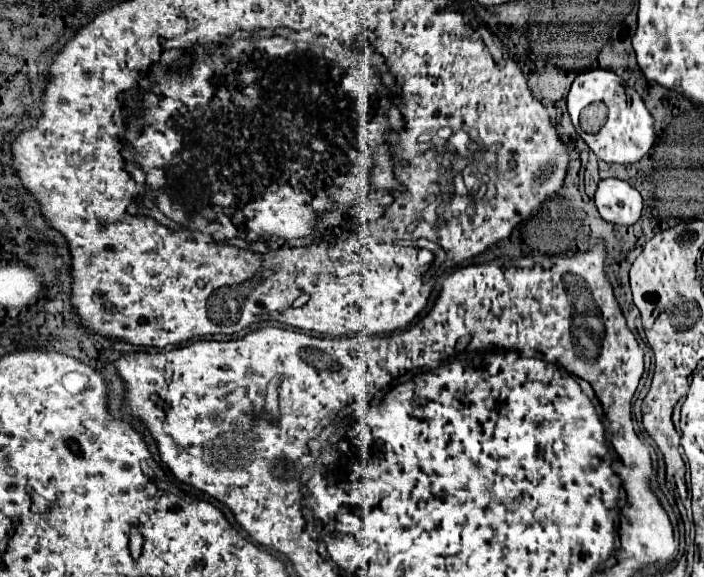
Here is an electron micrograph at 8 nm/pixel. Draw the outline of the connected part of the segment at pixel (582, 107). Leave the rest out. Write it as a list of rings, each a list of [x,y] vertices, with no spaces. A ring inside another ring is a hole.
[[[597,67],[579,73],[567,96],[567,111],[577,133],[605,163],[637,163],[655,143],[653,117],[643,99],[635,91],[631,93],[623,79],[609,69]]]

